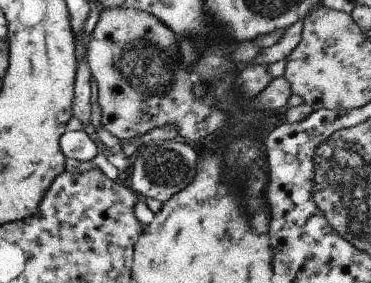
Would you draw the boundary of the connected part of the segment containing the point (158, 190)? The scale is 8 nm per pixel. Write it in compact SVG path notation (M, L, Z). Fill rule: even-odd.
M178 138L139 145L133 167L129 168L129 187L140 199L151 198L163 203L185 185L189 185L196 172L196 157L191 145Z

